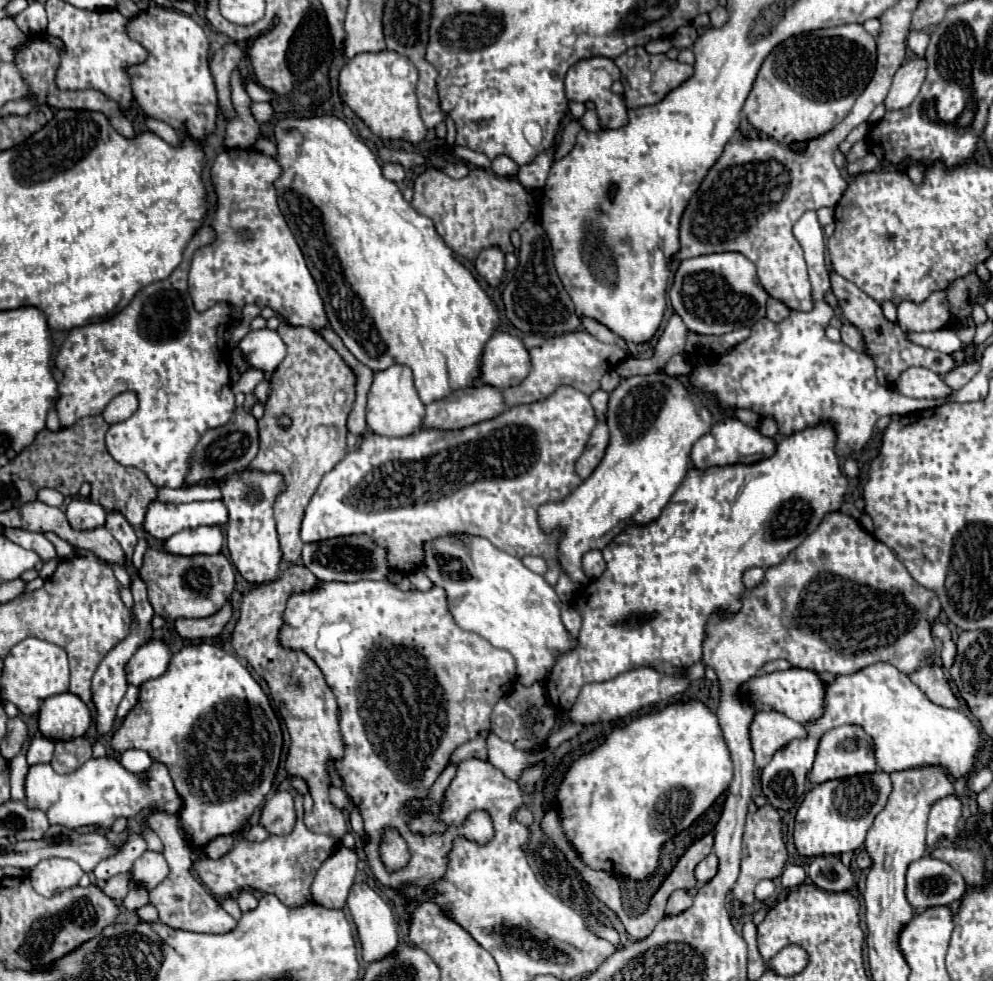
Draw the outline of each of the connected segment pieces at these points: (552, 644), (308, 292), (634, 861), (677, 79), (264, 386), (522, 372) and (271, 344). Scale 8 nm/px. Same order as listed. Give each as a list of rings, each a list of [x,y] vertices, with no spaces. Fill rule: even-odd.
[[[454,535],[426,541],[420,569],[448,595],[454,623],[474,631],[494,647],[506,649],[516,659],[518,681],[526,687],[546,677],[554,661],[576,647],[560,621],[560,599],[542,575],[532,573],[518,557],[496,549],[488,539],[476,535]]]
[[[226,149],[216,157],[210,173],[218,197],[210,223],[216,239],[198,249],[192,259],[188,287],[194,307],[206,311],[220,301],[234,307],[254,303],[260,309],[272,307],[290,325],[304,325],[314,331],[326,329],[328,317],[316,281],[278,209],[272,183],[280,177],[282,169],[276,159],[256,149]]]
[[[688,701],[638,717],[630,725],[614,729],[600,747],[572,763],[558,785],[556,803],[560,807],[562,829],[566,837],[570,837],[570,845],[578,849],[580,861],[592,869],[644,881],[656,871],[660,849],[668,837],[688,829],[716,801],[730,781],[732,761],[716,715],[702,701]],[[672,791],[680,793],[680,803],[670,803]]]
[[[644,47],[628,49],[620,57],[616,57],[614,63],[622,73],[620,81],[624,85],[624,101],[626,101],[626,105],[630,109],[644,107],[644,105],[654,105],[654,103],[662,101],[664,95],[670,89],[678,87],[680,83],[684,83],[694,73],[692,65],[686,65],[686,63],[680,63],[680,61],[672,61],[666,55],[650,55],[650,53],[644,51]]]
[[[262,381],[262,383],[258,383],[256,387],[254,387],[254,399],[256,399],[256,403],[260,403],[260,405],[266,405],[266,401],[268,401],[268,397],[270,397],[270,383],[268,381]]]
[[[494,333],[490,341],[486,343],[486,353],[482,353],[482,373],[478,375],[478,383],[494,385],[496,389],[508,389],[518,385],[530,371],[530,357],[524,345],[518,337],[512,337],[508,333]]]
[[[264,327],[258,331],[250,331],[232,349],[232,365],[240,375],[246,369],[250,369],[250,365],[254,365],[254,369],[272,373],[280,365],[284,355],[286,355],[286,345],[278,337],[278,333]]]

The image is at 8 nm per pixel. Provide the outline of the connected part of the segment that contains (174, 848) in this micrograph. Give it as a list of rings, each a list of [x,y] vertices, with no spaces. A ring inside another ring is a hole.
[[[150,809],[148,815],[148,825],[152,831],[162,839],[164,843],[164,857],[170,865],[170,875],[150,889],[150,903],[158,909],[158,917],[164,925],[172,929],[182,929],[182,931],[194,931],[194,933],[230,933],[234,929],[236,919],[232,919],[220,905],[218,901],[192,877],[192,851],[186,843],[186,839],[180,835],[178,829],[178,817],[172,813],[162,813],[162,809]]]

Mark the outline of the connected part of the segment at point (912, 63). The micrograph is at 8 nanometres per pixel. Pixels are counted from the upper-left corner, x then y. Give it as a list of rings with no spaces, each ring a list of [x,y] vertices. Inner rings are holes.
[[[908,59],[894,75],[892,87],[884,99],[886,111],[898,111],[910,107],[916,99],[920,85],[926,77],[926,61],[924,59]]]

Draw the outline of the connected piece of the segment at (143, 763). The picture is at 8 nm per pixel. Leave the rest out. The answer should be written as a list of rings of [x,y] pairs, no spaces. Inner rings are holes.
[[[128,749],[120,755],[120,763],[124,765],[126,771],[142,777],[142,773],[146,773],[146,769],[150,769],[152,765],[152,759],[148,753],[144,751],[138,751],[138,749]]]

